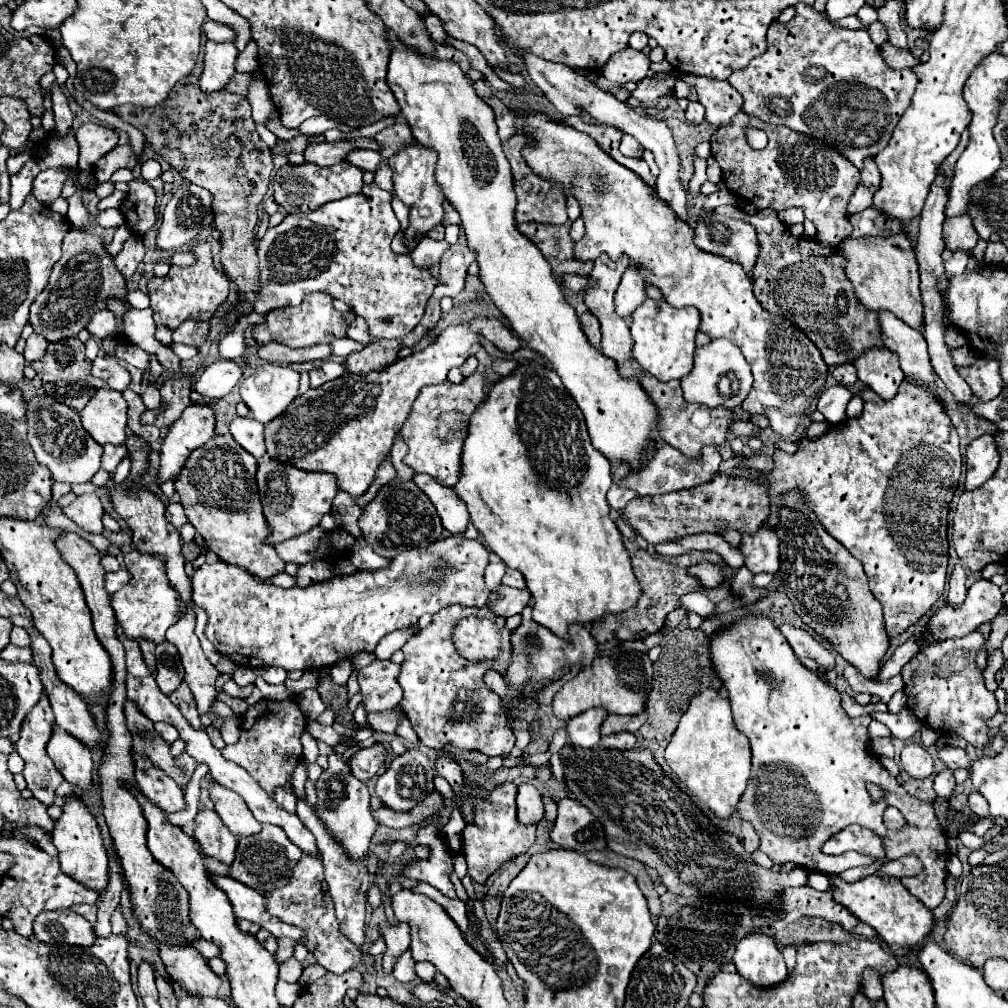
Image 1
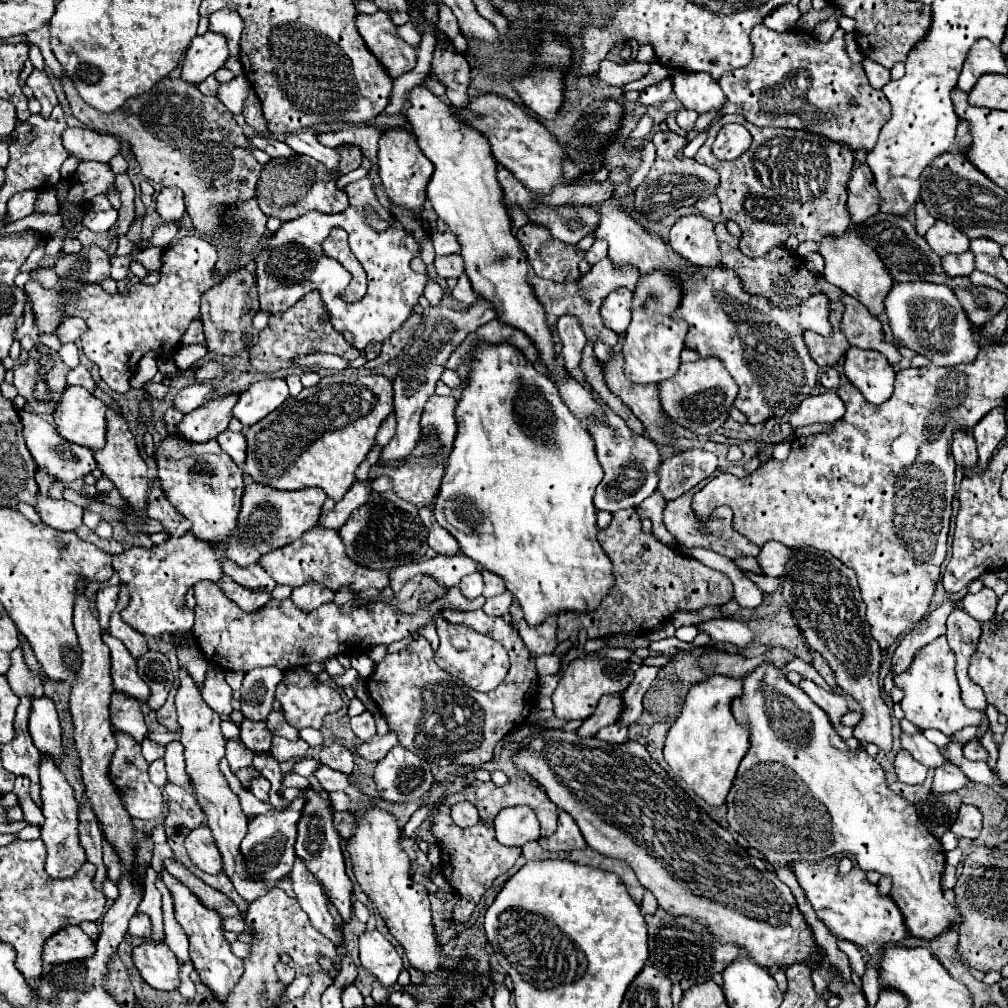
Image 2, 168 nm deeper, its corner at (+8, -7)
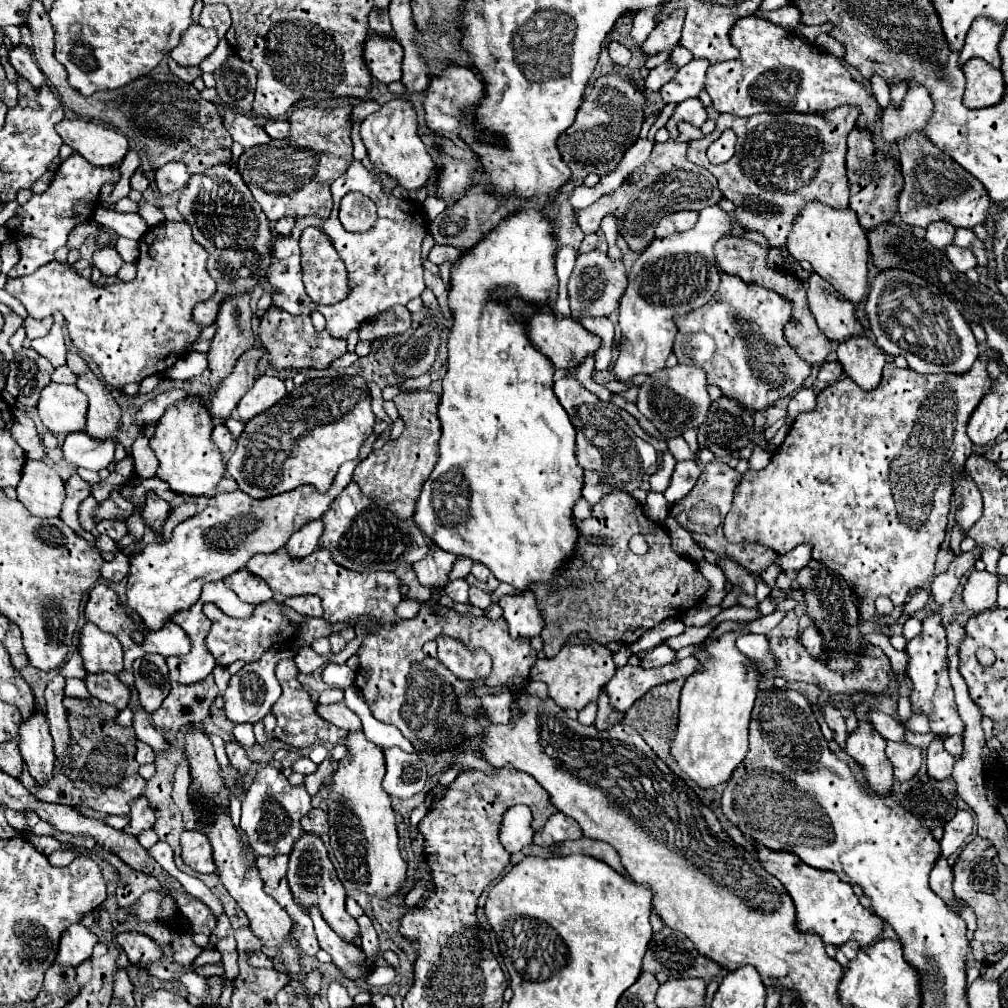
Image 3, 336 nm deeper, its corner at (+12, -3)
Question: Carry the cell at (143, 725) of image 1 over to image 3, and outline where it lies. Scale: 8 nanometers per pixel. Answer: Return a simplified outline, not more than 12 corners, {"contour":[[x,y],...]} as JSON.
{"contour":[[88,673],[84,681],[96,699],[126,709],[130,689],[112,673]]}

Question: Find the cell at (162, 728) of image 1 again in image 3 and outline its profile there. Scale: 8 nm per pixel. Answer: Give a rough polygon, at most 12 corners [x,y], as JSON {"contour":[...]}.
{"contour":[[138,741],[136,761],[140,765],[154,763],[150,745]]}

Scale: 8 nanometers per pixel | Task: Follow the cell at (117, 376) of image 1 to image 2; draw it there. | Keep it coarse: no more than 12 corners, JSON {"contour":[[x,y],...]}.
{"contour":[[84,365],[68,373],[68,385],[80,385],[88,391],[98,387]]}

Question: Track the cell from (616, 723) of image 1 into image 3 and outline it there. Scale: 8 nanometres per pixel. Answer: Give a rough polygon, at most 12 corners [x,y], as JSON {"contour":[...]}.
{"contour":[[660,643],[642,659],[642,667],[662,667],[674,661],[676,651]]}

